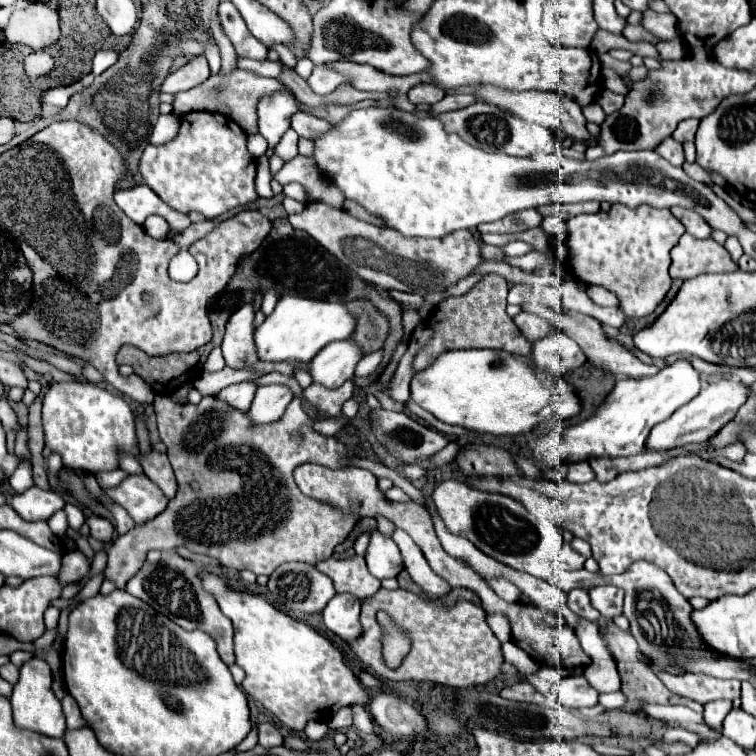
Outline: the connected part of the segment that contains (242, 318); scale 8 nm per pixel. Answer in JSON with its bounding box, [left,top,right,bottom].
[223,304,293,374]

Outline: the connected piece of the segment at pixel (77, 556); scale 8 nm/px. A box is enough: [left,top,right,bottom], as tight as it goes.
[57,552,89,586]

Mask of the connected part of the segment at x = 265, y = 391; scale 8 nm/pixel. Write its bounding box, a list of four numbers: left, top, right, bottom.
[249,384,293,424]

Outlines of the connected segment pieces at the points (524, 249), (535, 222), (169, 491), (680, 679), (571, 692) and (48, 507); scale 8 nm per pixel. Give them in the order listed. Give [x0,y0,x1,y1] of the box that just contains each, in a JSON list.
[[503,242,531,256],[479,210,541,234],[139,450,177,500],[657,672,741,704],[557,674,599,710],[11,486,67,520]]

